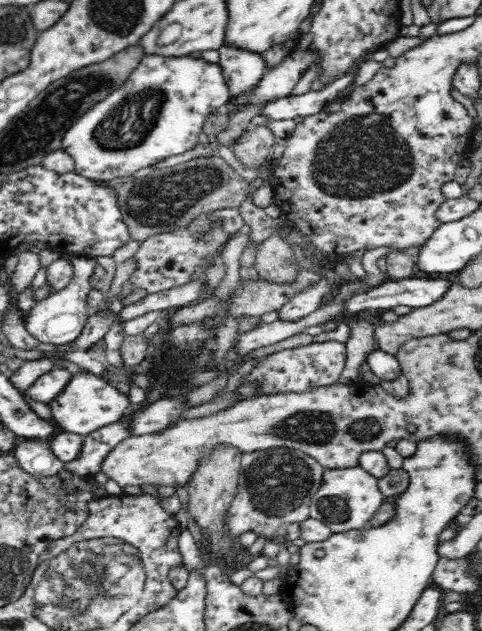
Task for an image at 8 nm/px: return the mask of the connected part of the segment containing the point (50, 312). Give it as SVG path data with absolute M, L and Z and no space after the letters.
M72 256L70 260L73 266L73 279L63 291L49 295L45 300L37 302L31 307L31 312L24 318L24 326L27 333L41 344L65 345L75 341L80 336L83 326L87 324L87 308L85 298L92 289L92 283L96 272L96 260L85 257Z

